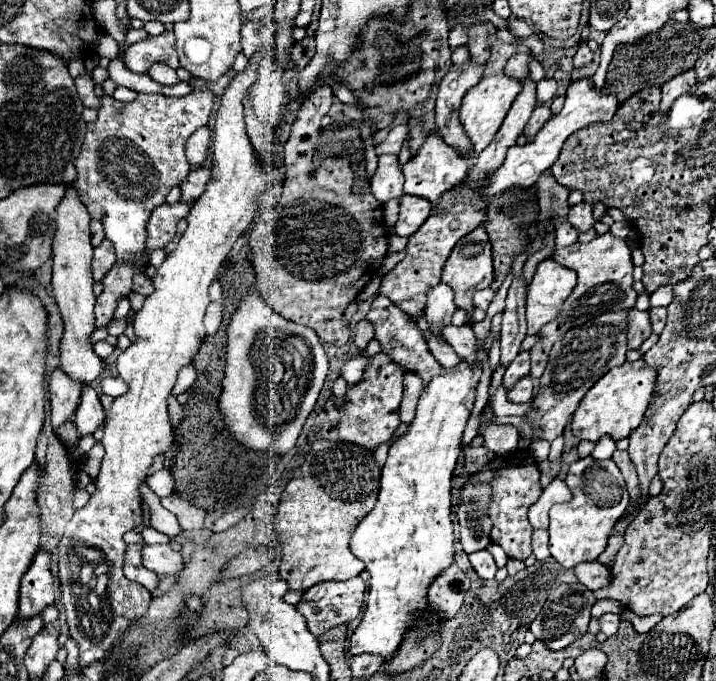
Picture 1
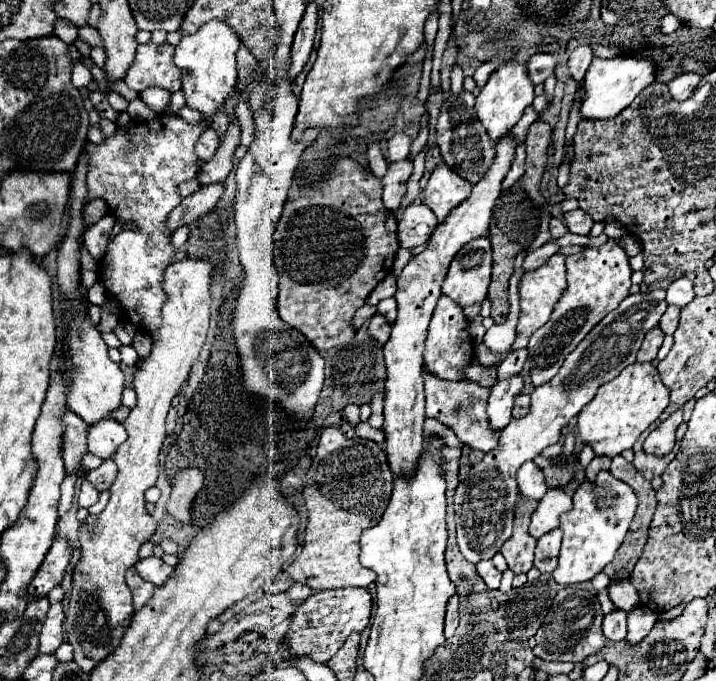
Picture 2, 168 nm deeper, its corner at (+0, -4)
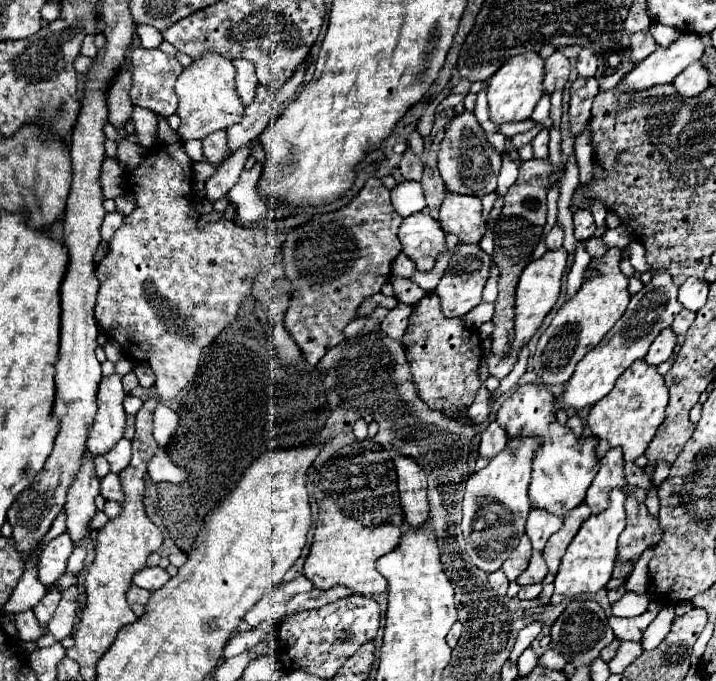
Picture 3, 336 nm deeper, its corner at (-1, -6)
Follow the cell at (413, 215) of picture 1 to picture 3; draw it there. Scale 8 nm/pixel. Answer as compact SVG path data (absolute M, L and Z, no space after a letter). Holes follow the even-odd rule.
M426 213L406 217L398 231L402 251L416 261L416 269L420 271L430 271L434 267L436 255L446 249L444 235L440 223Z

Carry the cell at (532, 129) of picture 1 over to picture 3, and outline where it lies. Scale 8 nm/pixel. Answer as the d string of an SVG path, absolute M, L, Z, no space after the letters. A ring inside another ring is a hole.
M528 159L520 167L516 183L504 195L502 215L518 215L526 221L544 227L546 225L546 193L550 189L548 179L552 175L552 161Z

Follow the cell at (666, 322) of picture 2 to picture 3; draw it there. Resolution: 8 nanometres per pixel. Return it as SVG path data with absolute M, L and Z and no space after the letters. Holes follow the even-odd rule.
M680 311L678 315L676 315L676 319L674 319L674 323L672 323L672 331L676 333L676 335L684 335L686 331L688 331L688 327L692 325L692 321L694 321L694 313L692 311Z

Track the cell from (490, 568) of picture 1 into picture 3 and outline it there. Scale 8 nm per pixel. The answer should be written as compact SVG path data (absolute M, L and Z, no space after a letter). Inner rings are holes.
M500 569L488 575L488 583L490 583L490 587L492 587L498 595L506 595L506 589L508 589L508 579L506 579L506 575L504 575Z

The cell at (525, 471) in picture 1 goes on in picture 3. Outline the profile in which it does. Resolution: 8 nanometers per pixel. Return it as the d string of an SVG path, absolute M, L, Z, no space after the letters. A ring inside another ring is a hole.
M532 553L528 559L526 571L516 579L518 585L530 585L530 583L540 583L548 573L548 567L542 559L542 553Z

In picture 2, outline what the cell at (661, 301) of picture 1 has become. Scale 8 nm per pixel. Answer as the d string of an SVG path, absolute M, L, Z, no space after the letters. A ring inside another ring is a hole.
M677 279L667 289L667 303L669 305L685 307L689 301L693 301L693 297L695 297L695 291L693 291L693 283L689 279Z

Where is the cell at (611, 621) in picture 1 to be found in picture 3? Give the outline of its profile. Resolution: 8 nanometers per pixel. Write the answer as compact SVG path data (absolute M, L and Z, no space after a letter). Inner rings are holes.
M654 601L642 615L638 617L608 617L608 625L610 629L614 631L614 635L620 639L620 641L640 641L642 639L642 633L644 629L654 621L654 617L658 615L658 611L662 609L664 605Z

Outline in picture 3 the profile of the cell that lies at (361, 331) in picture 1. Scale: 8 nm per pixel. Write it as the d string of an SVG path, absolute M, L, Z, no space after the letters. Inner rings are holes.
M398 303L380 323L382 331L386 331L386 335L394 341L400 341L404 337L404 331L408 327L408 317L412 313L412 307L406 303Z

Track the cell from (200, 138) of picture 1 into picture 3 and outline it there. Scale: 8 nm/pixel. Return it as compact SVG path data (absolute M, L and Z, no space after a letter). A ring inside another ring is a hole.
M216 131L216 133L206 135L202 139L202 153L208 163L212 163L212 165L222 163L222 159L226 157L226 133Z

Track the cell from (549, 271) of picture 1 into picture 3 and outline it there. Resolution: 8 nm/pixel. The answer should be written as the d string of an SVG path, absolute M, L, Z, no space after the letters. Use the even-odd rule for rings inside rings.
M558 249L558 251L548 251L544 257L532 261L520 275L520 283L518 283L518 289L516 289L516 327L514 327L514 341L510 343L510 351L502 357L496 357L492 351L488 351L484 355L484 361L488 365L488 371L492 377L506 377L514 363L516 363L516 357L520 353L520 349L524 345L528 345L528 341L532 339L532 335L538 331L538 327L542 325L544 317L552 311L554 303L558 301L558 295L560 295L560 279L562 279L562 273L564 273L564 267L566 267L566 249Z

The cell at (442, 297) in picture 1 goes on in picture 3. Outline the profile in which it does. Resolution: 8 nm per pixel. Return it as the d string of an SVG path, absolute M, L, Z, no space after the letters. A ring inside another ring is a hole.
M428 293L418 301L410 315L402 345L406 347L416 389L430 407L452 417L456 407L472 405L474 395L482 385L478 377L478 365L482 361L480 337L476 331L468 329L460 317L442 315L438 295Z

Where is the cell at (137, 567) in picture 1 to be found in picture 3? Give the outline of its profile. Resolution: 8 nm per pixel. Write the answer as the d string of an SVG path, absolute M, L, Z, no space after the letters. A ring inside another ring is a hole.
M132 585L132 587L130 587L130 591L126 593L128 605L130 605L130 609L132 609L138 617L142 615L142 611L144 611L144 605L146 605L148 597L150 597L150 591L146 591L146 589L142 589L142 587L136 587L136 585Z

